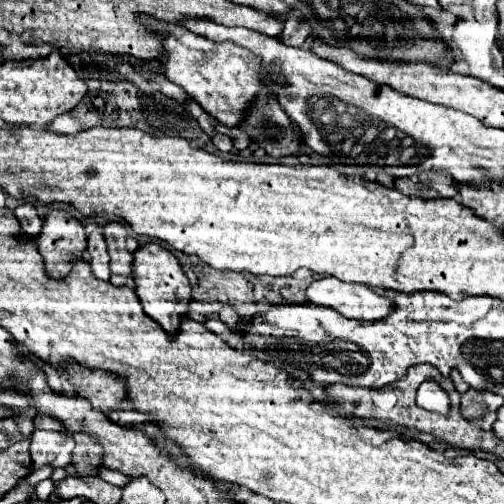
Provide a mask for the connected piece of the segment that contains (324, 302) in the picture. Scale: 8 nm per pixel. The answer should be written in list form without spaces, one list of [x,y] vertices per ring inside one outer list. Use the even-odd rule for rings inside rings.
[[[333,276],[315,280],[307,292],[307,300],[319,306],[337,310],[345,318],[357,320],[381,320],[391,312],[391,302],[369,286],[347,284]]]

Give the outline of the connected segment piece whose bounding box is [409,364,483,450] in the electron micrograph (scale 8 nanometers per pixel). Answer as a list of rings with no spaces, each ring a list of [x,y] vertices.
[[[417,364],[411,366],[409,372],[419,372],[419,374],[433,374],[427,378],[435,378],[441,388],[447,388],[449,396],[451,396],[451,414],[447,418],[443,416],[435,416],[431,418],[431,426],[429,426],[429,434],[433,434],[435,438],[455,446],[455,448],[463,448],[463,450],[473,450],[477,444],[477,436],[481,436],[483,430],[475,430],[469,420],[465,420],[461,416],[461,394],[455,390],[451,378],[445,378],[441,372],[437,372],[437,368],[433,368],[431,364]]]

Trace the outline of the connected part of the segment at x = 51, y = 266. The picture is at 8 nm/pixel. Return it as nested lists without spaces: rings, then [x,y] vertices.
[[[51,210],[43,218],[37,246],[45,258],[49,274],[61,278],[69,272],[69,262],[81,258],[87,246],[87,234],[75,216],[65,210]]]

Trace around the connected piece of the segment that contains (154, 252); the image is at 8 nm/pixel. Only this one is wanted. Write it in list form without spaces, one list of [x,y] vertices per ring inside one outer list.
[[[143,244],[133,252],[133,280],[135,280],[135,292],[143,304],[143,310],[147,316],[151,316],[155,322],[159,322],[163,328],[167,328],[167,320],[179,320],[187,314],[187,304],[191,300],[191,284],[187,276],[181,270],[179,260],[165,250],[159,244]]]

